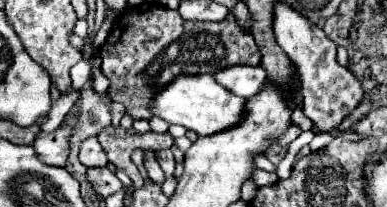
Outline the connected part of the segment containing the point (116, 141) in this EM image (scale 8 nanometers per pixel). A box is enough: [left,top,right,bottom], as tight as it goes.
[97,128,174,188]

